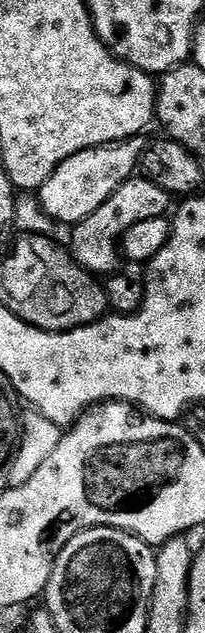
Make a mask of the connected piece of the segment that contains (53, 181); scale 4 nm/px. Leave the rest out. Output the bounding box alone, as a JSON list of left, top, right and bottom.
[37,138,144,226]

